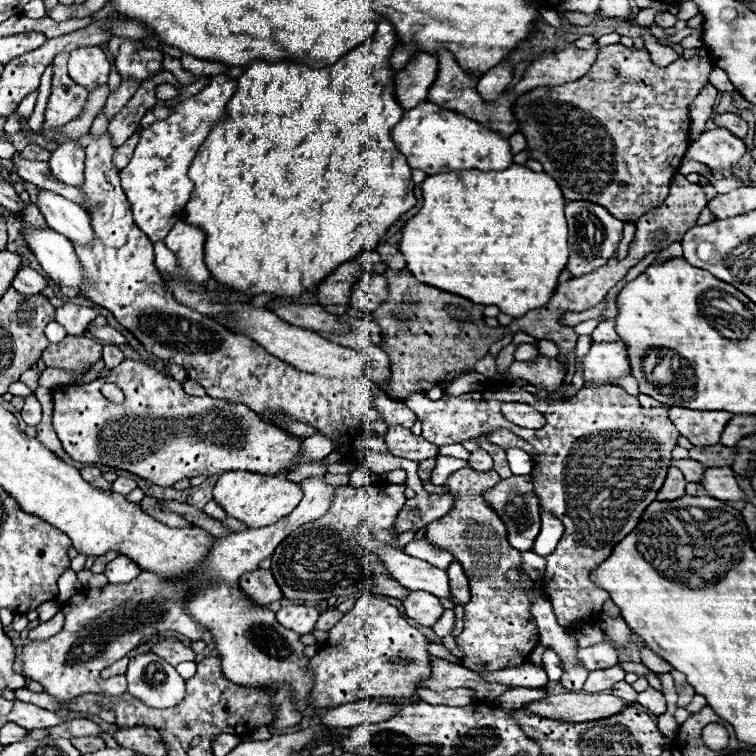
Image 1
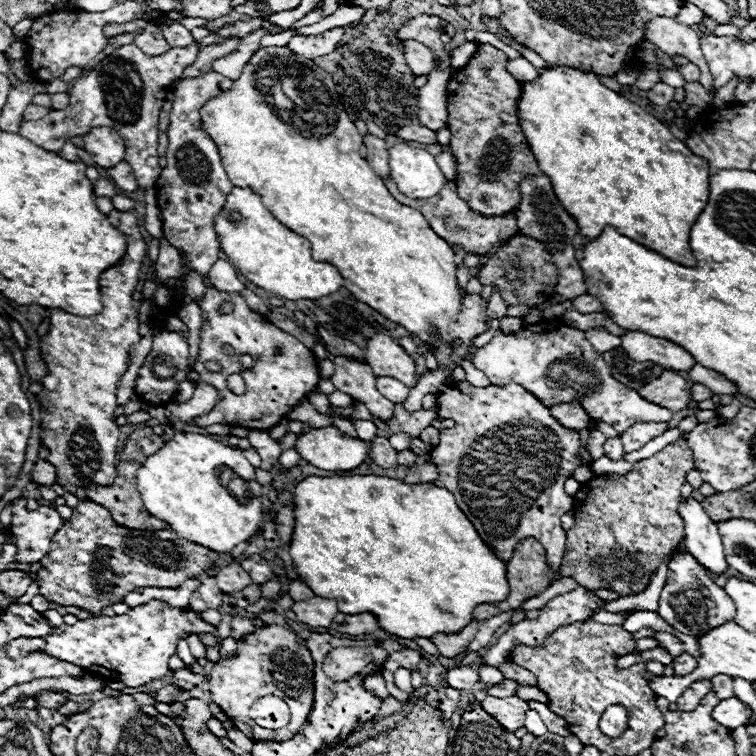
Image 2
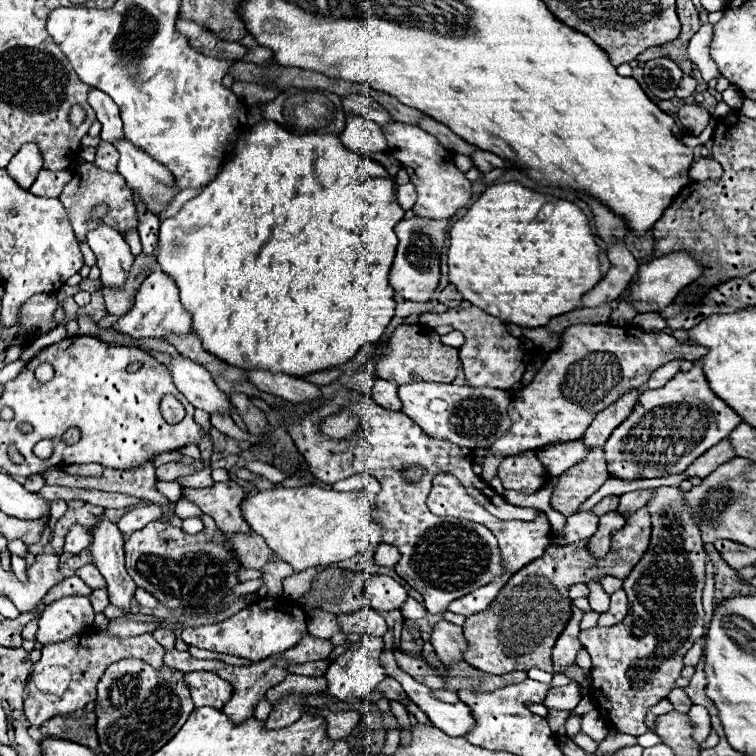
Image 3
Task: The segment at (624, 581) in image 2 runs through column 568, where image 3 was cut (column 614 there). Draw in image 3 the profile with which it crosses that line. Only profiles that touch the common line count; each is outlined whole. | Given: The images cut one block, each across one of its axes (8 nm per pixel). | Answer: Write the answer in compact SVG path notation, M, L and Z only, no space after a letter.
M646 508L636 510L634 514L630 514L626 518L624 528L614 530L610 534L610 552L604 558L596 558L590 554L588 550L588 540L580 540L576 544L568 544L568 546L558 546L552 550L546 550L538 560L534 560L532 564L520 568L520 572L516 572L498 592L498 596L490 602L490 606L474 616L466 618L464 624L464 636L468 638L468 650L464 654L464 660L468 664L472 664L474 668L500 676L500 674L508 674L512 670L528 670L528 668L544 668L548 672L552 670L552 646L556 644L558 636L562 634L562 630L566 628L568 620L572 618L572 600L568 598L568 590L578 584L578 582L600 582L602 576L618 576L620 580L624 580L632 568L638 564L640 556L646 552L648 542L650 542L650 516L646 512Z

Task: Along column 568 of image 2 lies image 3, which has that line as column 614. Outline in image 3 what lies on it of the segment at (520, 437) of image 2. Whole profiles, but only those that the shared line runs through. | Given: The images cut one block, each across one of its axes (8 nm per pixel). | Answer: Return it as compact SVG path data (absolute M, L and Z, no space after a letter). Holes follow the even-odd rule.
M694 362L692 370L678 372L666 386L658 390L646 390L640 396L634 412L612 432L604 444L608 472L612 478L622 480L680 474L684 468L688 468L688 464L692 464L692 460L702 456L720 440L728 438L728 434L740 422L740 416L712 392L702 364ZM666 464L672 464L670 472ZM606 496L592 508L592 512L596 512L596 516L602 516L602 514L612 512L616 508L618 508L618 496Z

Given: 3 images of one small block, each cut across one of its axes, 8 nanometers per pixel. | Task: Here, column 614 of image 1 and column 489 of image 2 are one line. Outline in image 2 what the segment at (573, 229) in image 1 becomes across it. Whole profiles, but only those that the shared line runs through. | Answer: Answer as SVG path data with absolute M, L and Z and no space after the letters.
M384 178L384 184L388 188L388 192L392 192L392 196L406 204L406 206L412 206L416 210L420 210L424 214L424 218L428 220L428 224L432 226L432 230L442 236L450 246L462 246L468 254L480 254L480 256L486 256L494 250L494 246L498 244L504 244L508 242L512 236L518 234L518 226L516 226L516 216L510 212L510 214L502 214L502 216L494 216L494 218L482 218L478 214L474 214L468 204L458 196L456 192L456 184L454 182L446 182L442 192L428 198L428 200L414 200L414 198L408 198L404 194L398 192L396 184L390 180L390 178Z

